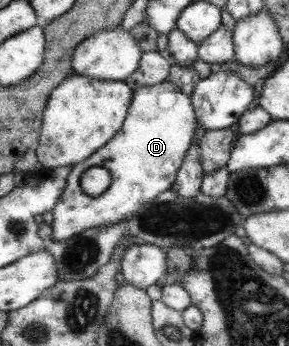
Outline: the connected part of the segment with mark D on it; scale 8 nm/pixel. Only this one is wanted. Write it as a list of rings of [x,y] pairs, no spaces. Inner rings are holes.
[[[169,79],[157,85],[137,88],[132,93],[120,131],[103,148],[76,163],[67,173],[65,187],[52,210],[49,241],[69,240],[85,229],[113,226],[136,216],[145,204],[175,183],[177,170],[195,135],[195,110],[188,94],[179,92]],[[93,166],[104,167],[111,176],[109,187],[97,197],[85,195],[79,187],[81,172]]]

